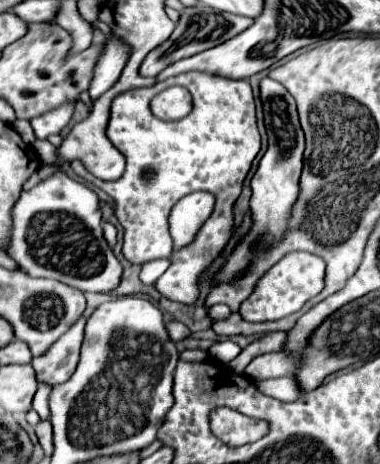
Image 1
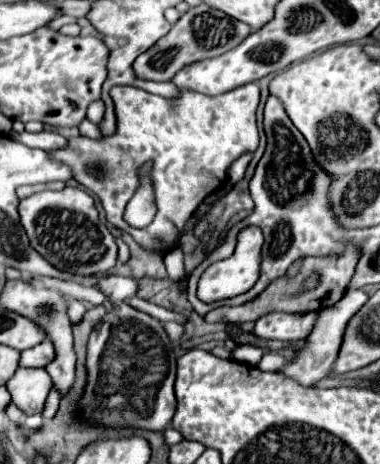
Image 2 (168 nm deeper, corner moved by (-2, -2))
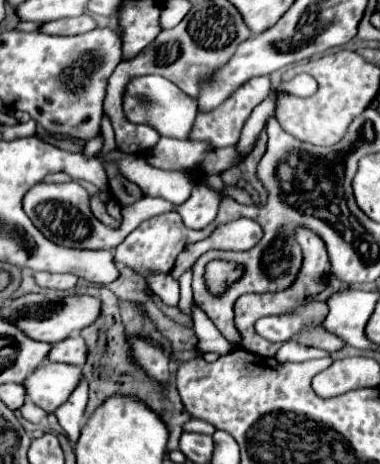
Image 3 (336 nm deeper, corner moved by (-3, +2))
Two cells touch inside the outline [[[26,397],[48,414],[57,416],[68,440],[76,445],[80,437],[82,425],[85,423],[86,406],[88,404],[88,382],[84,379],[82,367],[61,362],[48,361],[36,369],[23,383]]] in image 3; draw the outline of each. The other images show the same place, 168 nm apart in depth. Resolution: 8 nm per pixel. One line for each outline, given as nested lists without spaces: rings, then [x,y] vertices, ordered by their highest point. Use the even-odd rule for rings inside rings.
[[[48,361],[29,375],[22,386],[28,399],[51,414],[68,400],[83,379],[82,367]]]
[[[85,379],[80,380],[76,385],[71,396],[68,397],[64,404],[55,410],[58,424],[61,425],[68,440],[72,445],[76,445],[80,437],[82,425],[85,423],[86,406],[88,404],[88,382]]]

